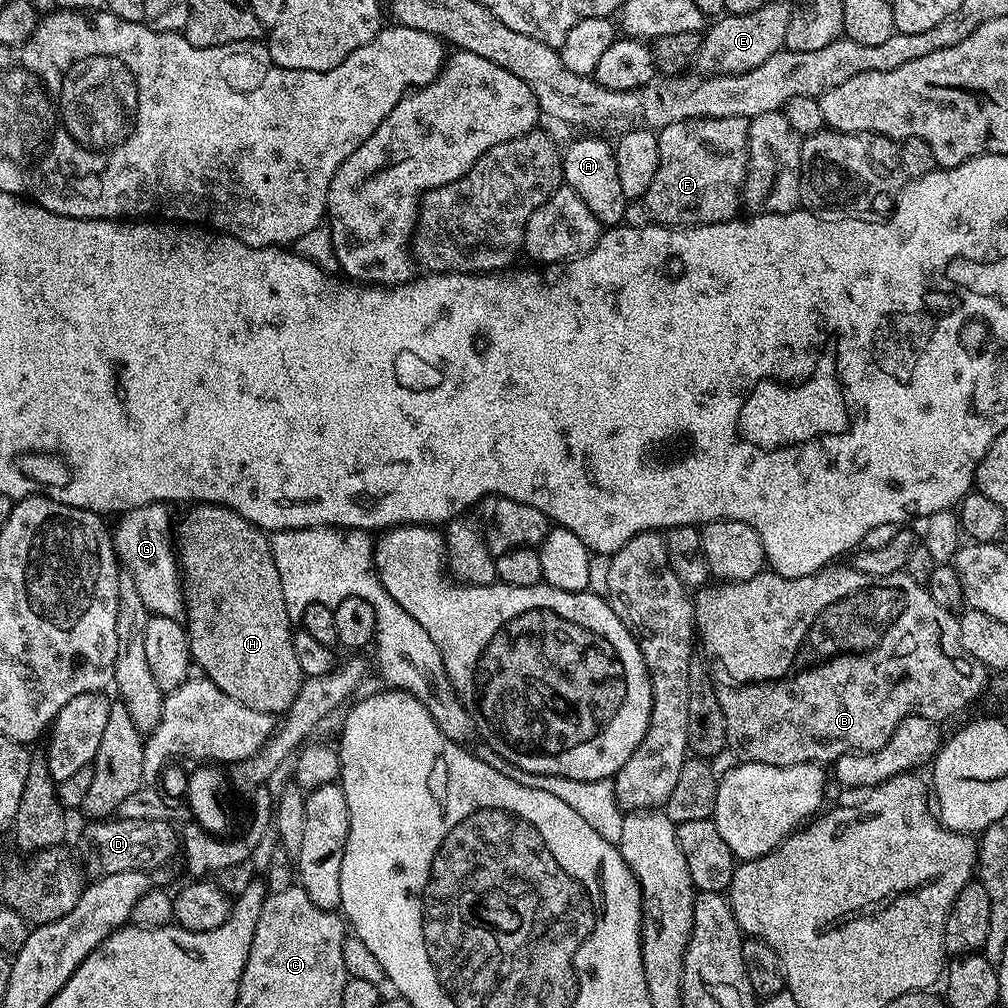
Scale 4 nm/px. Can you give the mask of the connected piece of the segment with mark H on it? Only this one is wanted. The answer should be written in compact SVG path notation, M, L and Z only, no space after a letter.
M196 504L189 508L192 509L181 520L179 517L175 525L174 544L182 573L192 662L236 702L259 713L283 715L296 700L306 678L294 654L294 621L288 616L286 598L282 598L282 578L278 578L278 566L274 566L269 533L220 504Z

